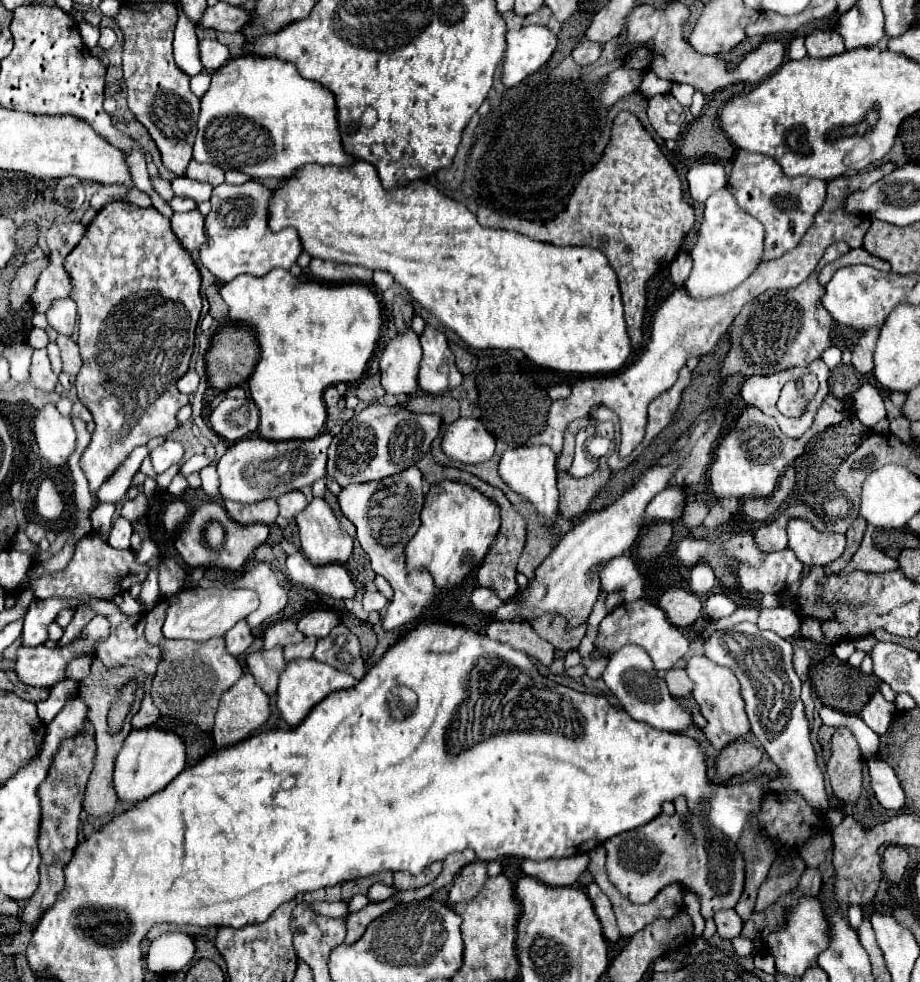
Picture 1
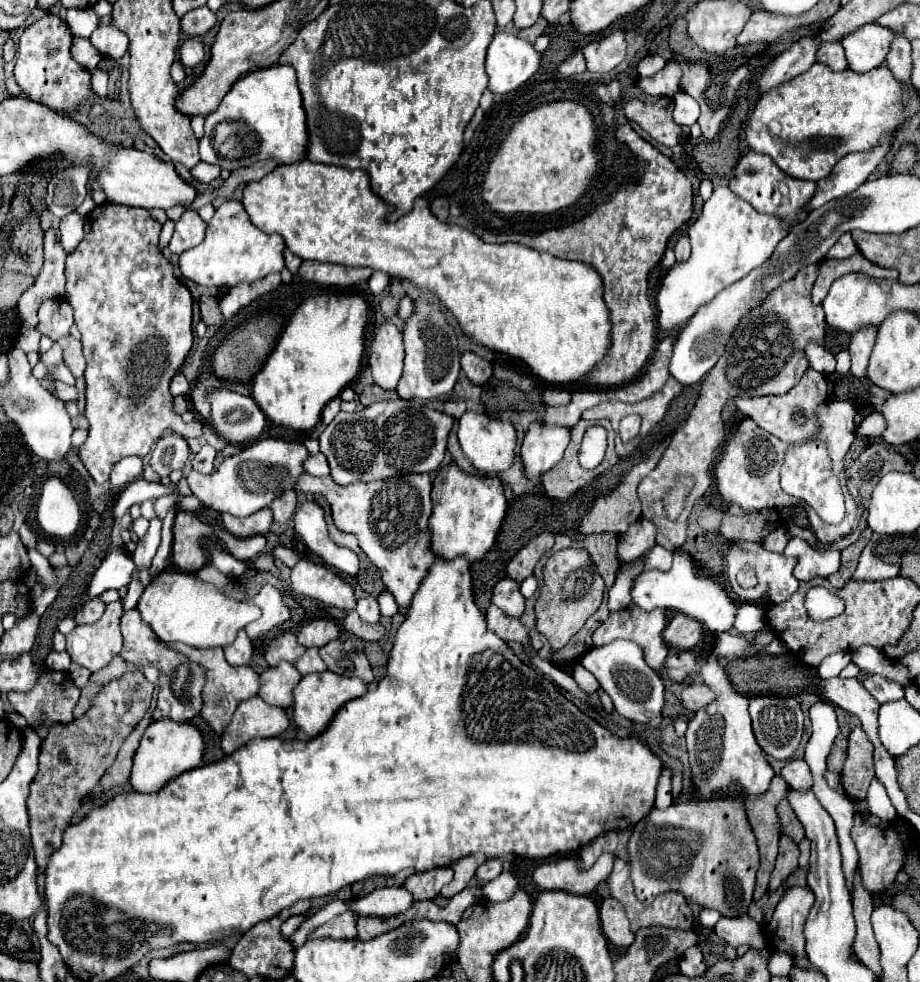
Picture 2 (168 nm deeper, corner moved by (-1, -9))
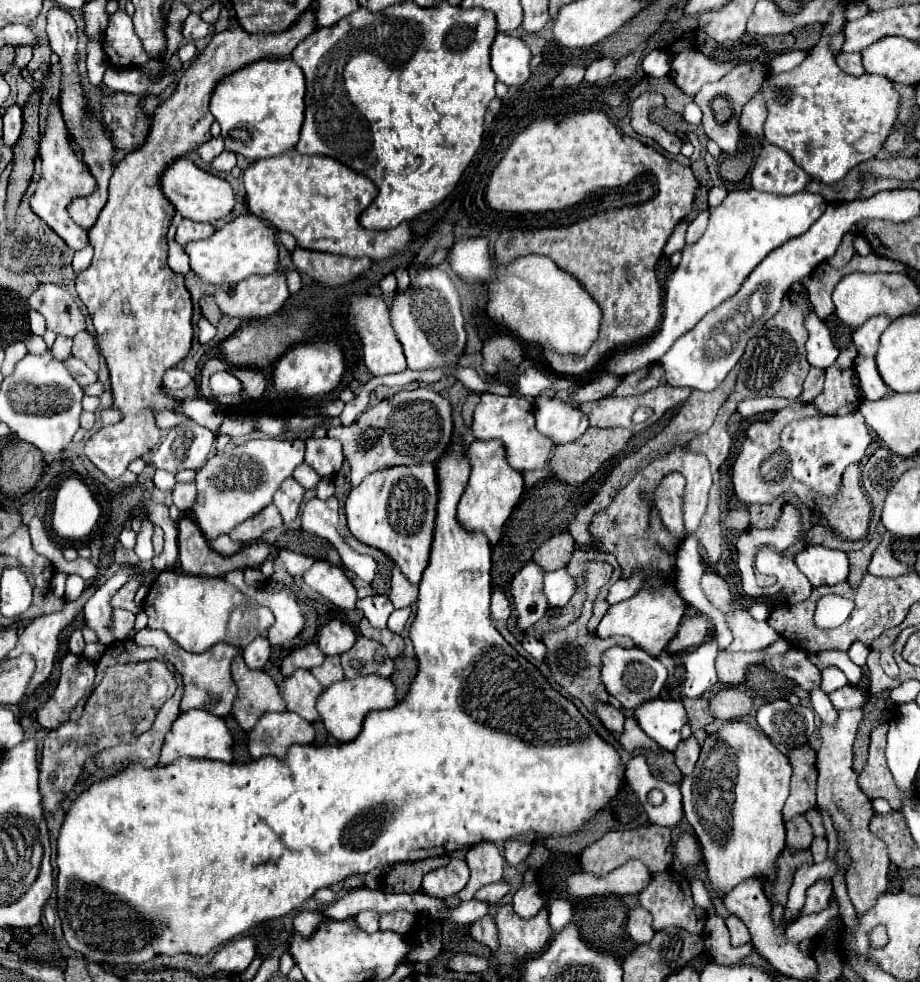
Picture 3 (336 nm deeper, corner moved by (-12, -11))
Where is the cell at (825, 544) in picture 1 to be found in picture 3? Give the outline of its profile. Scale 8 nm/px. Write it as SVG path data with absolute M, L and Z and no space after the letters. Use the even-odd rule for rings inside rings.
M807 545L795 555L797 567L807 575L813 587L835 585L847 579L849 559L843 551L833 551L821 545Z

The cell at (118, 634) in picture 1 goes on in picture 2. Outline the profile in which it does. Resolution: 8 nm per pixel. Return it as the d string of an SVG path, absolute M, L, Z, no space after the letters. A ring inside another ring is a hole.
M136 609L124 613L124 619L120 623L122 635L124 635L124 649L120 653L122 659L136 663L136 665L154 665L160 669L160 695L158 695L158 705L154 709L154 719L170 717L176 721L190 721L196 717L204 705L202 701L202 691L206 685L206 675L204 667L198 663L192 663L184 653L174 651L166 647L144 621L140 619L140 613Z

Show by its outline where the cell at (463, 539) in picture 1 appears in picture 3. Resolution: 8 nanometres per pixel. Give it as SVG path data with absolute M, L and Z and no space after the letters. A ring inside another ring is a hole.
M473 441L467 449L467 459L471 463L471 475L459 501L457 521L461 527L467 527L469 533L485 533L489 543L495 545L503 533L503 525L511 517L523 493L523 477L519 471L509 467L499 441Z

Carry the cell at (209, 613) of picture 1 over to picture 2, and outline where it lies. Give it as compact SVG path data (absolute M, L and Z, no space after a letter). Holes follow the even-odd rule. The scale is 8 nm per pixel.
M162 571L144 589L138 601L138 611L142 615L142 621L148 623L164 643L186 643L200 649L230 645L240 629L262 615L256 605L226 597L214 585L182 571Z

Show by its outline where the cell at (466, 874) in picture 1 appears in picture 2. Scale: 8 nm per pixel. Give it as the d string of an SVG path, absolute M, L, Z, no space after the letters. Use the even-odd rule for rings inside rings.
M488 859L484 865L478 867L476 879L478 881L490 881L490 879L498 877L500 871L502 871L502 859Z

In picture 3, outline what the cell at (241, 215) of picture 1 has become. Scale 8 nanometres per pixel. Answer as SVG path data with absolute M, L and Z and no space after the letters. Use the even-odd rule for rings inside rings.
M241 213L241 215L235 215L221 229L217 229L209 239L193 241L185 245L185 253L191 259L191 269L205 283L233 287L251 275L271 275L277 271L279 249L277 249L275 237L277 237L275 229L269 227L263 219L251 213Z

